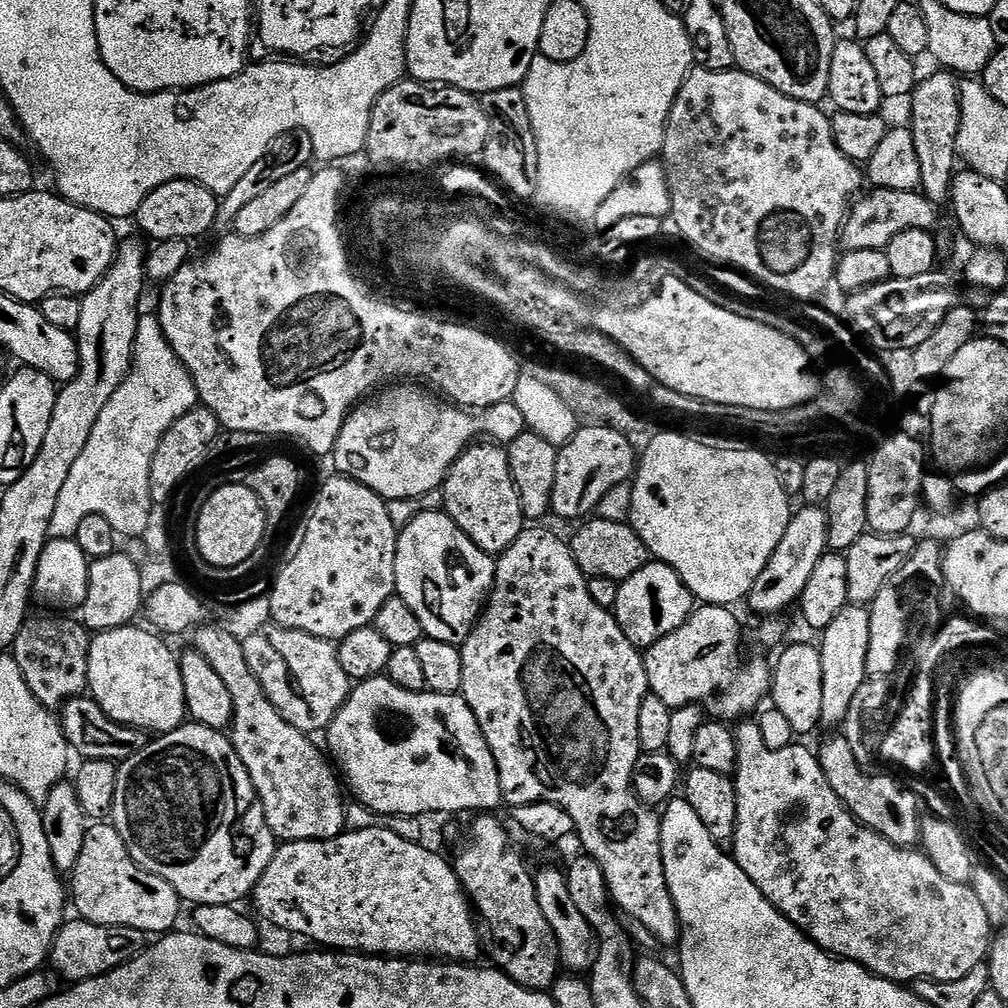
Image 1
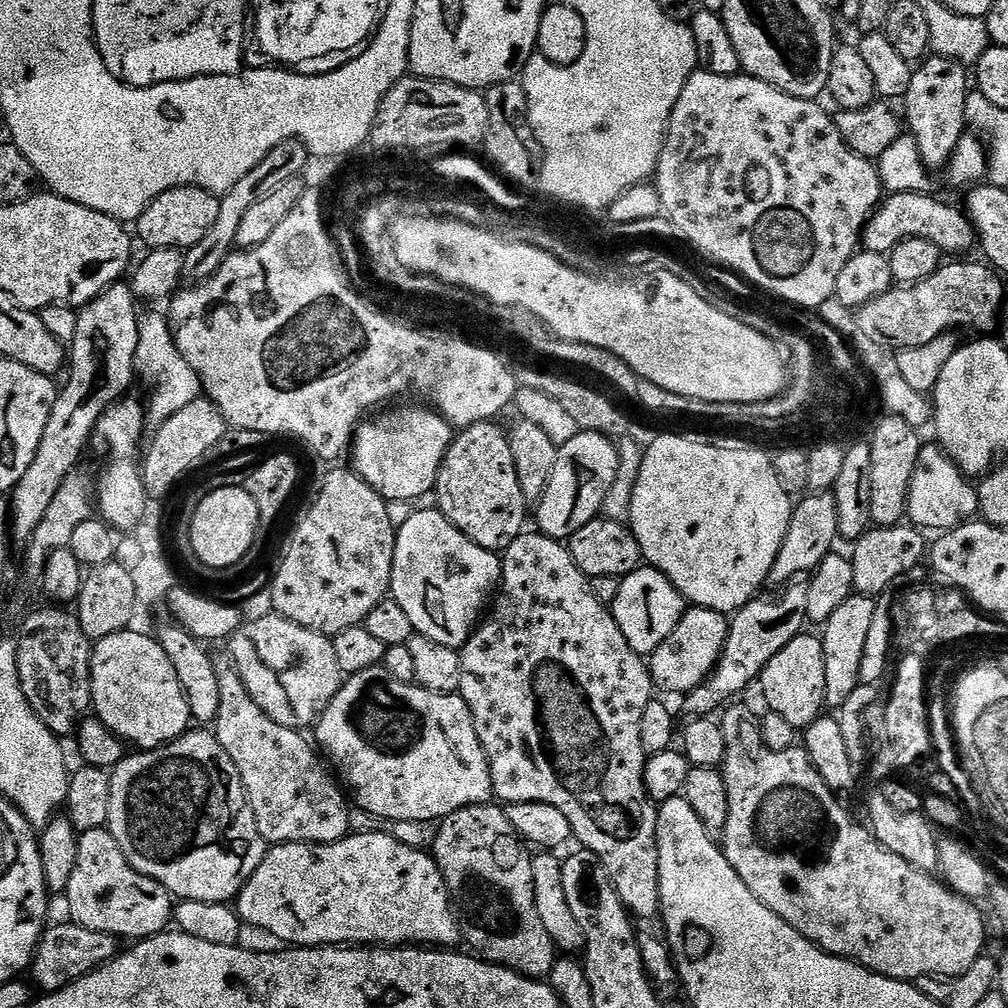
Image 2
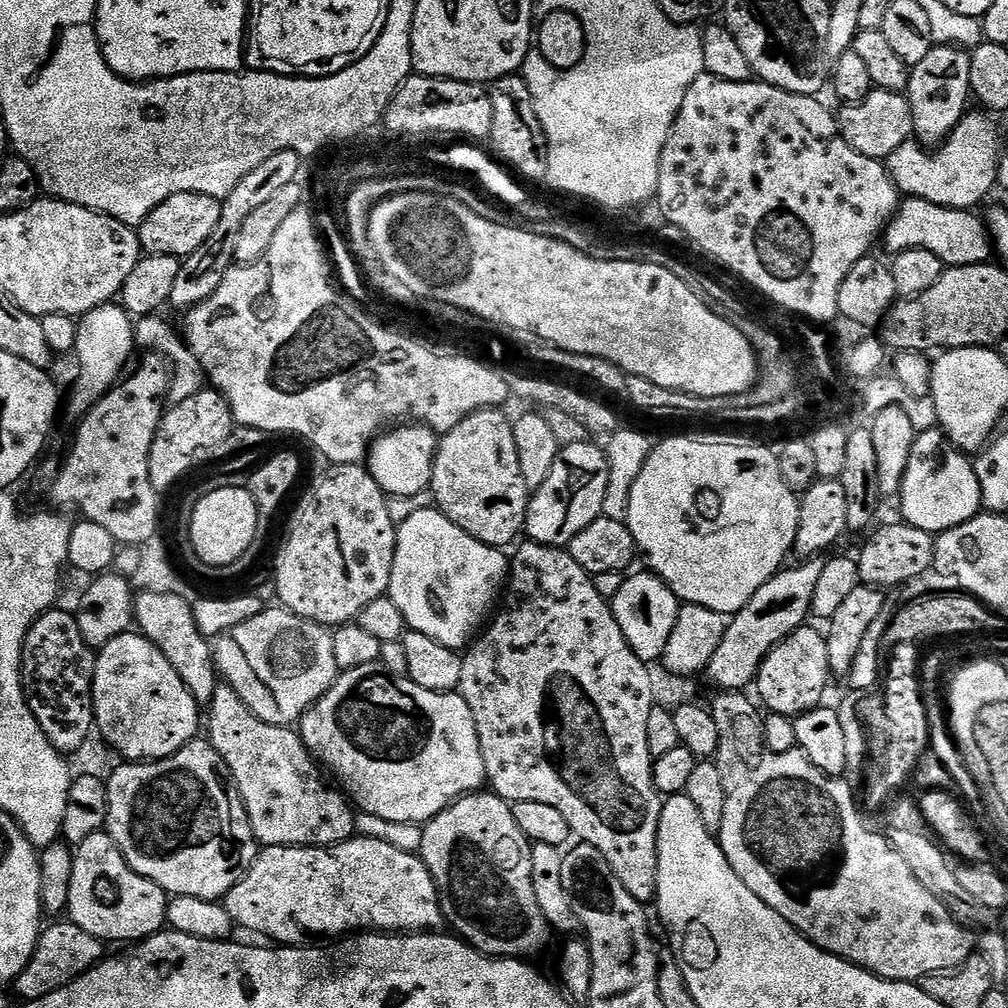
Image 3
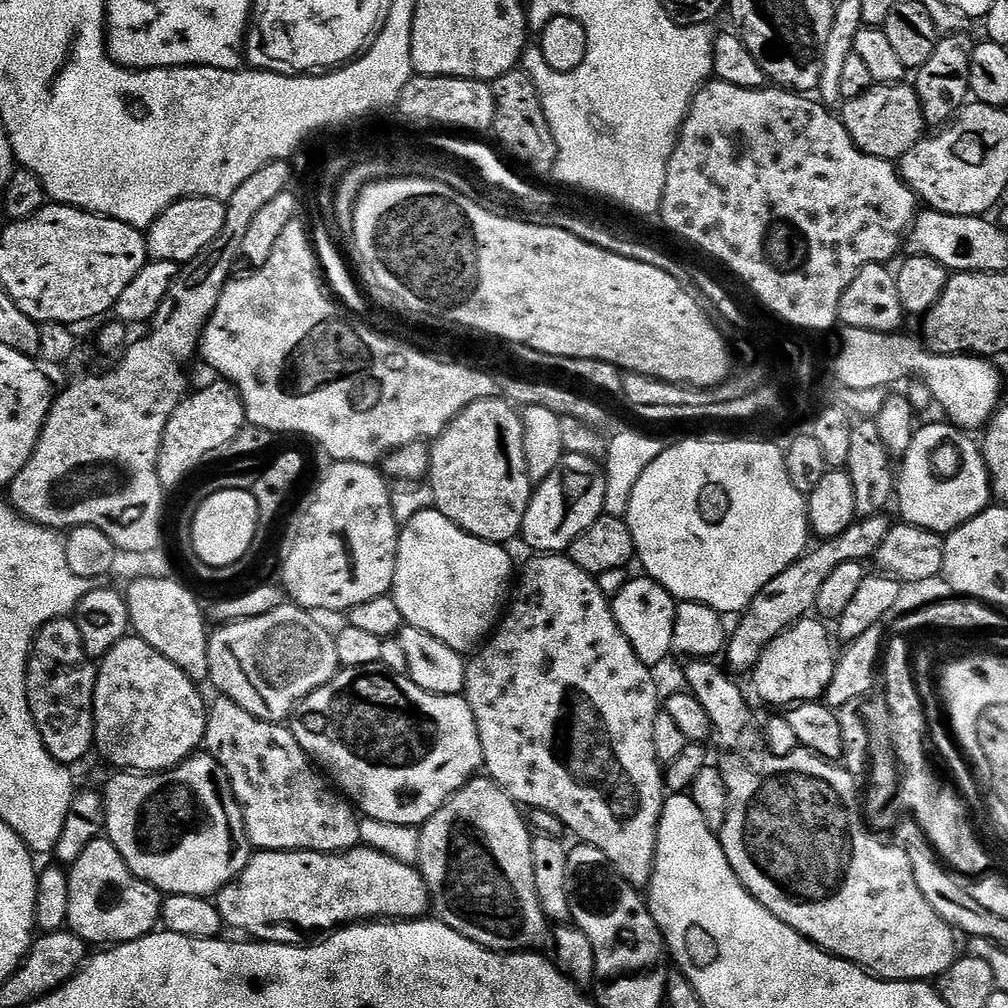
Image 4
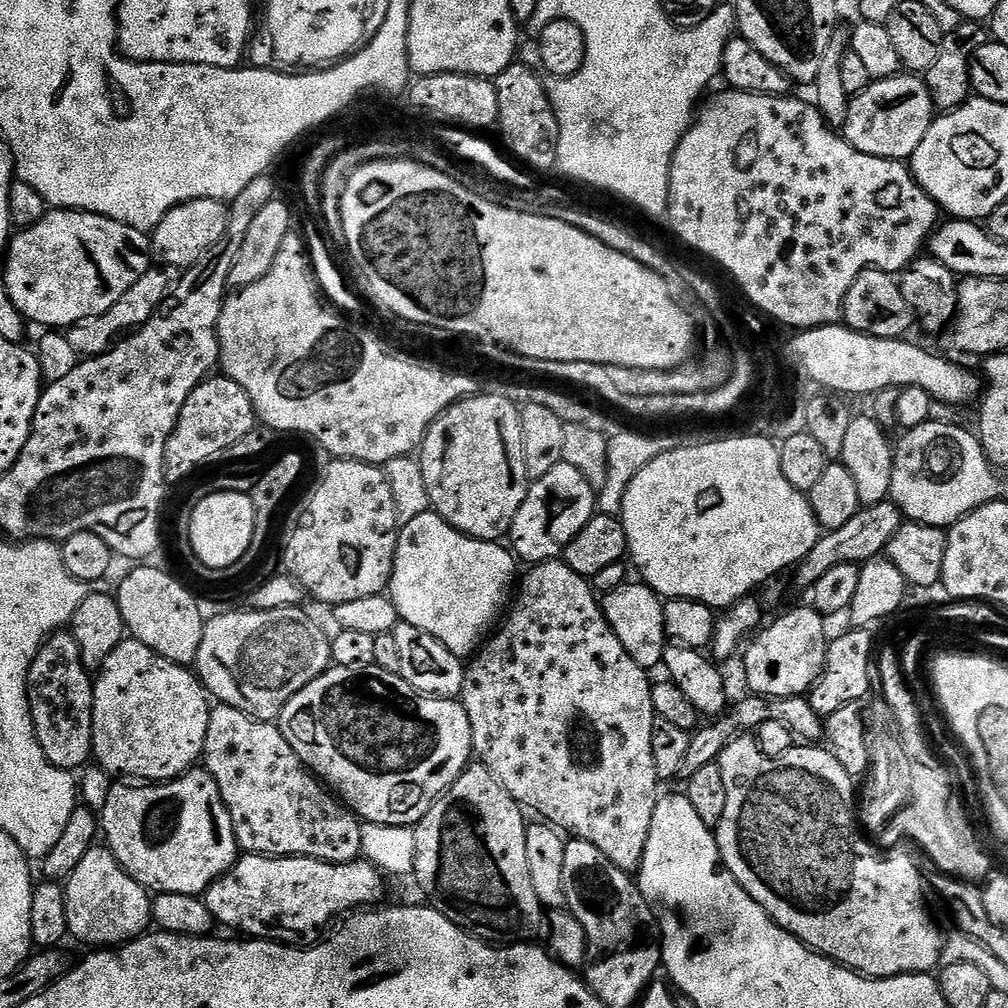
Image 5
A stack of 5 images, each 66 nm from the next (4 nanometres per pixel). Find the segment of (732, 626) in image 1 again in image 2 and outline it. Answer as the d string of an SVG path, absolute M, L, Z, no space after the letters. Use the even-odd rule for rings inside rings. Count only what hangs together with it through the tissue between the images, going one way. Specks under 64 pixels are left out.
M689 607L678 622L674 634L658 646L650 657L653 685L668 692L687 694L703 683L716 669L727 640L729 617L709 608Z

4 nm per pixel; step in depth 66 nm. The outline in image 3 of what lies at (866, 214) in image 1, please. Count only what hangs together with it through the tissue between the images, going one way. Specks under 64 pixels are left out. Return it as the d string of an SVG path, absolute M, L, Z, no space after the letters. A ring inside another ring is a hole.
M904 198L900 201L888 227L884 229L882 248L889 254L905 252L921 248L930 250L930 254L938 254L938 258L946 266L974 266L987 264L994 256L994 241L988 233L988 225L983 219L976 217L975 211L966 208L947 208L934 202L926 202L922 198Z

